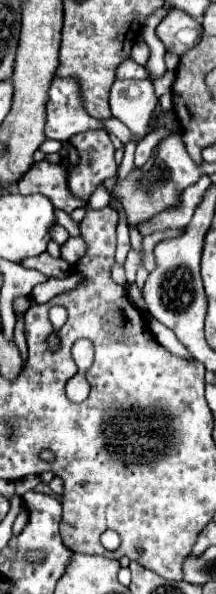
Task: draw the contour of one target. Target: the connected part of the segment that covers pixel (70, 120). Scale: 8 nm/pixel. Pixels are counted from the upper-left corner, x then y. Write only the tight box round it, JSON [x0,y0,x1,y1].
[46,77,104,141]

